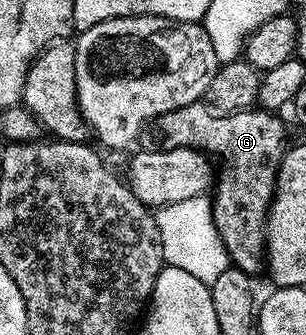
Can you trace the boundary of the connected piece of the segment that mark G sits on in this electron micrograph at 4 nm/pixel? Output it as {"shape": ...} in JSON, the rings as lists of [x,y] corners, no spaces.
{"shape":[[[203,101],[191,102],[182,108],[174,108],[174,112],[162,112],[162,116],[147,122],[138,139],[140,150],[158,152],[190,148],[221,158],[214,178],[214,224],[228,253],[229,263],[249,276],[256,276],[266,266],[268,209],[276,194],[280,165],[290,146],[288,130],[280,117],[279,113],[259,108],[218,114]]]}

